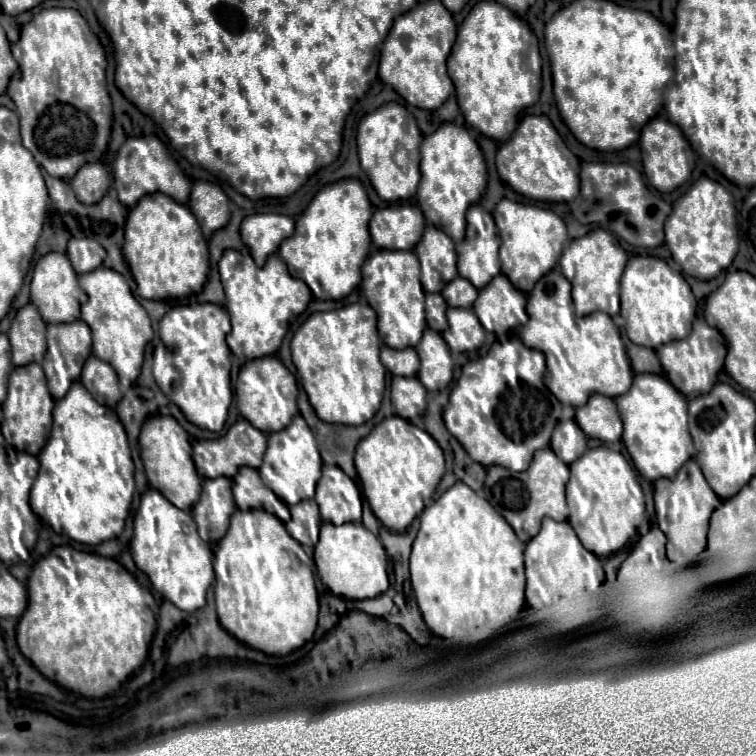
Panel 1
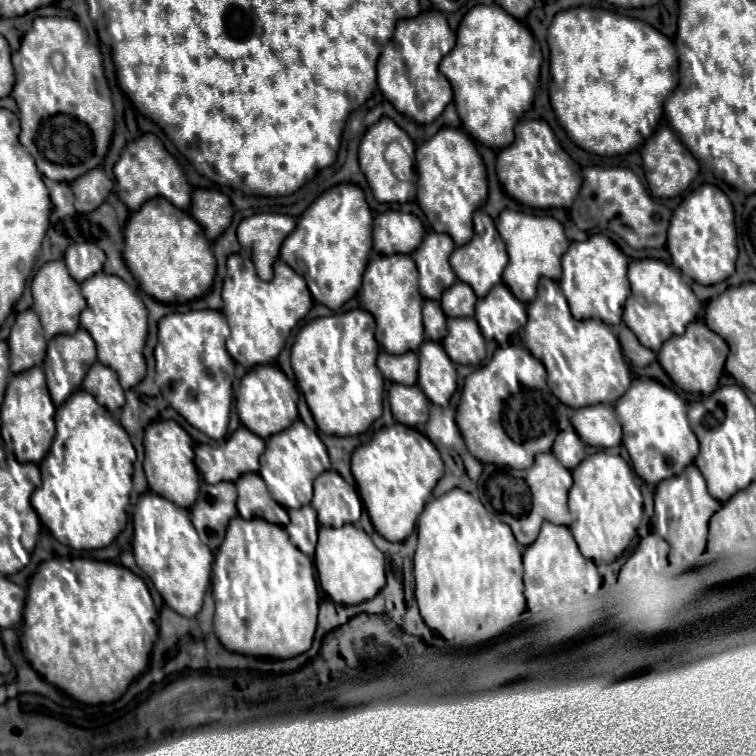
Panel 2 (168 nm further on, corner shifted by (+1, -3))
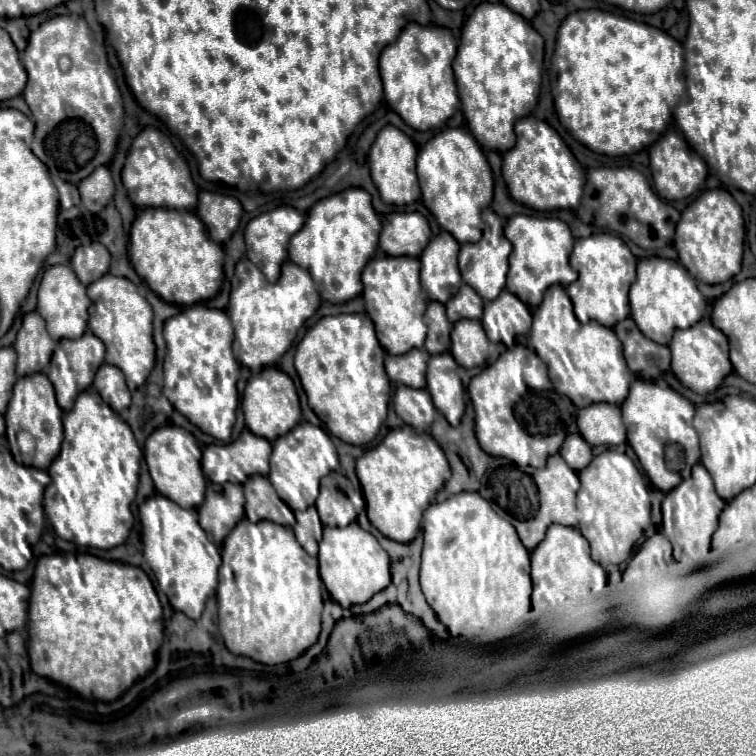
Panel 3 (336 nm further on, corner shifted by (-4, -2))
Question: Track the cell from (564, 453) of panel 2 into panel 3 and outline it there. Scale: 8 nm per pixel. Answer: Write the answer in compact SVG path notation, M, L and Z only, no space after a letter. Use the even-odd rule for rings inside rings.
M569 434L569 436L565 438L565 442L563 442L559 454L561 454L563 460L565 460L573 470L577 470L577 472L583 470L583 468L591 462L591 458L593 458L591 446L589 446L587 442L583 442L581 434Z

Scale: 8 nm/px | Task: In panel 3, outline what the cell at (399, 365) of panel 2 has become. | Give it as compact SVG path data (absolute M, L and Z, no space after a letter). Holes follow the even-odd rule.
M417 348L401 356L387 354L385 370L387 376L397 384L405 384L411 388L425 388L427 360L429 360L427 350L417 350Z

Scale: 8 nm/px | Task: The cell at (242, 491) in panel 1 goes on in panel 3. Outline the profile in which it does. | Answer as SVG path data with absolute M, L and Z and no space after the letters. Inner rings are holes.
M255 474L255 478L247 478L243 484L245 490L245 514L251 522L271 520L283 526L289 526L287 514L275 496L275 488L271 486L267 476Z

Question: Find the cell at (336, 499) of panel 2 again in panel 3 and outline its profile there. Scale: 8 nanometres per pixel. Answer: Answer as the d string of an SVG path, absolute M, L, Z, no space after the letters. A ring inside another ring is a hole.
M331 472L321 482L315 506L323 526L347 526L365 509L365 500L341 472Z

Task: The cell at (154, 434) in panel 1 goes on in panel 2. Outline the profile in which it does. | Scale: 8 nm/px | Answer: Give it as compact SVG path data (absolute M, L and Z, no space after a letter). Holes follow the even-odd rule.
M154 421L144 433L144 473L154 493L166 497L178 507L190 509L198 499L200 475L194 467L194 449L190 435L176 421Z

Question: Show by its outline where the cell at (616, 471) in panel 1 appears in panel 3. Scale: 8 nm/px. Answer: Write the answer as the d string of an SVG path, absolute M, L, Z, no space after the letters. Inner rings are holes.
M607 450L593 458L587 470L579 472L581 488L589 492L583 496L579 490L579 530L591 544L591 558L601 564L621 564L629 558L633 544L643 536L643 526L649 524L651 506L649 506L649 488L637 470L635 462L621 452Z

